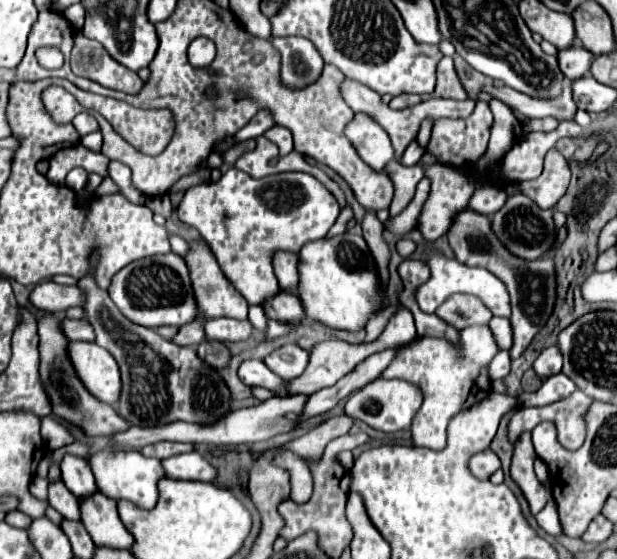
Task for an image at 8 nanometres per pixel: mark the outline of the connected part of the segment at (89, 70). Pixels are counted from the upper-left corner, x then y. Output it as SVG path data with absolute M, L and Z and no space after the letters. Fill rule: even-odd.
M81 30L73 32L71 70L77 76L127 94L137 94L143 86L143 80L133 70L115 62L99 42L85 38Z

